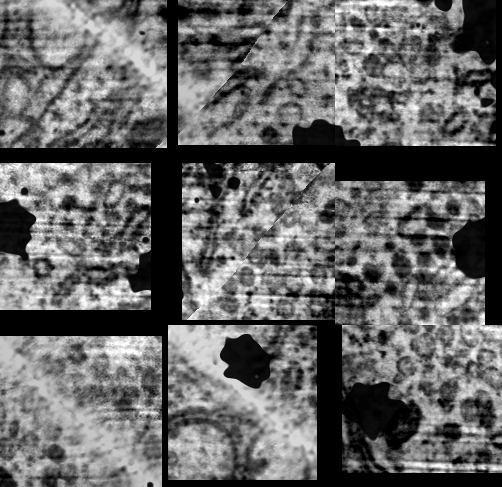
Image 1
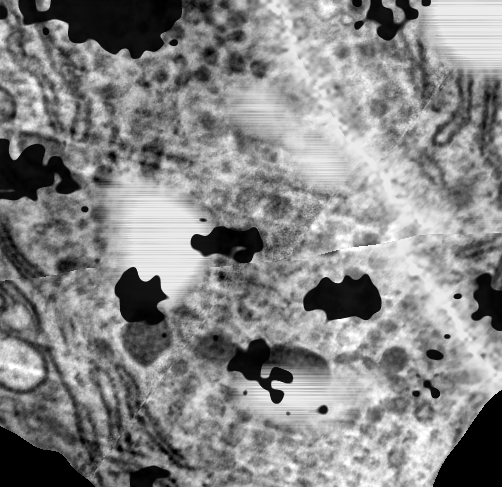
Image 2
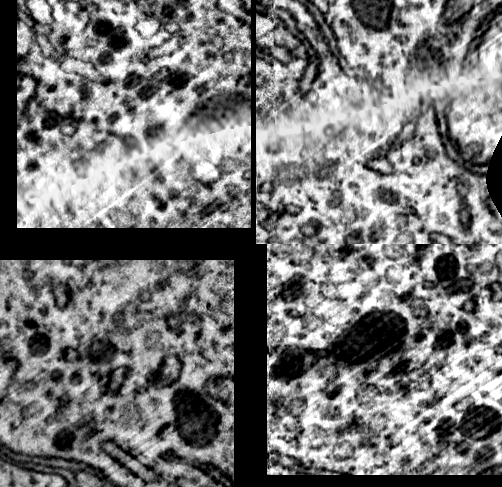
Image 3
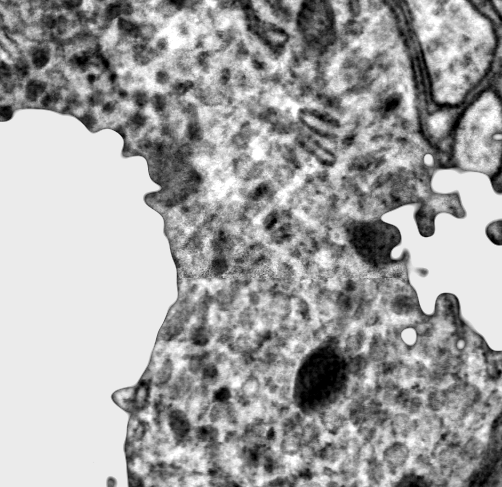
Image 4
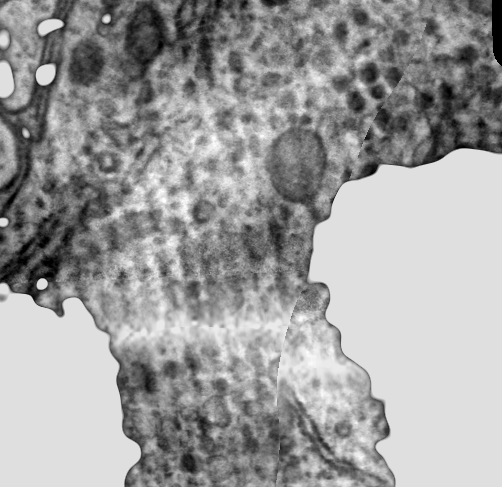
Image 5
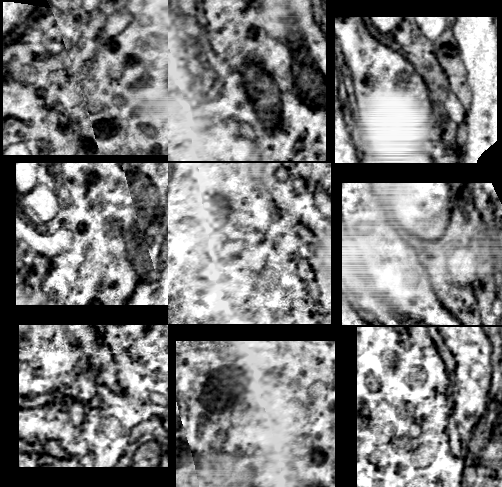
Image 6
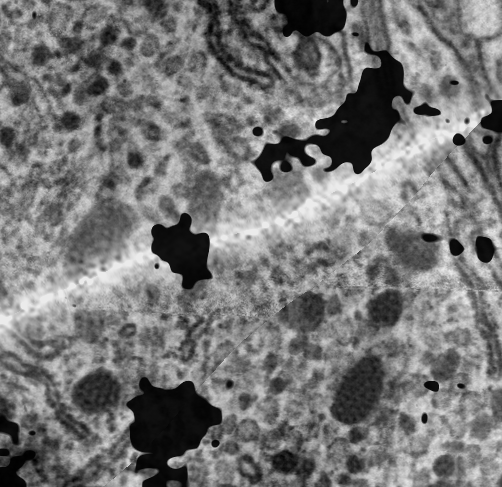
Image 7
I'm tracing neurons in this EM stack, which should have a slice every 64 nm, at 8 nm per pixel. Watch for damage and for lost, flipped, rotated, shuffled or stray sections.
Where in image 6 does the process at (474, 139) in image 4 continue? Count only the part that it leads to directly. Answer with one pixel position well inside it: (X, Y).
(420, 197)

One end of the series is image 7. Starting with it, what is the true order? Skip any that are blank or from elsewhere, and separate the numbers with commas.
7, 3, 2, 4, 1, 5, 6

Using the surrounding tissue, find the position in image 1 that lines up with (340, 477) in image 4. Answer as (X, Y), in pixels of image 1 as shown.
(482, 401)

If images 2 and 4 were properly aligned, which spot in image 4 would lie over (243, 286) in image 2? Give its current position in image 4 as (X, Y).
(281, 290)

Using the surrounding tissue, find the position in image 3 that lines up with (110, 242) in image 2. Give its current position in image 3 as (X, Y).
(82, 393)

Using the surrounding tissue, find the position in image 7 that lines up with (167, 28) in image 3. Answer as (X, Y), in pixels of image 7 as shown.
(5, 202)

